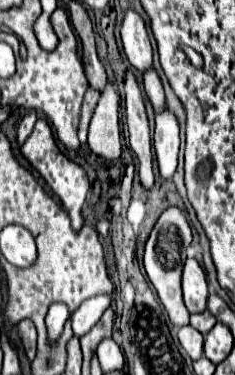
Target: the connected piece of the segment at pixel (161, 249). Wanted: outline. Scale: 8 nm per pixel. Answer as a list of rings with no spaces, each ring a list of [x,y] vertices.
[[[167,207],[161,213],[161,217],[157,219],[157,223],[147,239],[145,257],[143,257],[147,277],[153,283],[163,307],[167,309],[171,323],[177,327],[189,325],[189,311],[187,311],[187,307],[183,303],[183,295],[181,295],[181,267],[185,263],[183,247],[189,245],[191,241],[193,241],[193,231],[191,231],[191,225],[189,225],[185,213],[179,207]]]

